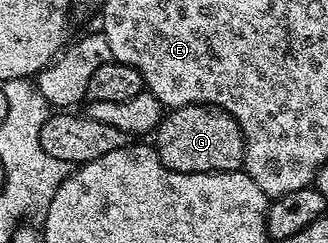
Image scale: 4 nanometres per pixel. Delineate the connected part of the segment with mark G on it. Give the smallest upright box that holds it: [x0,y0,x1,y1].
[155,106,245,174]

